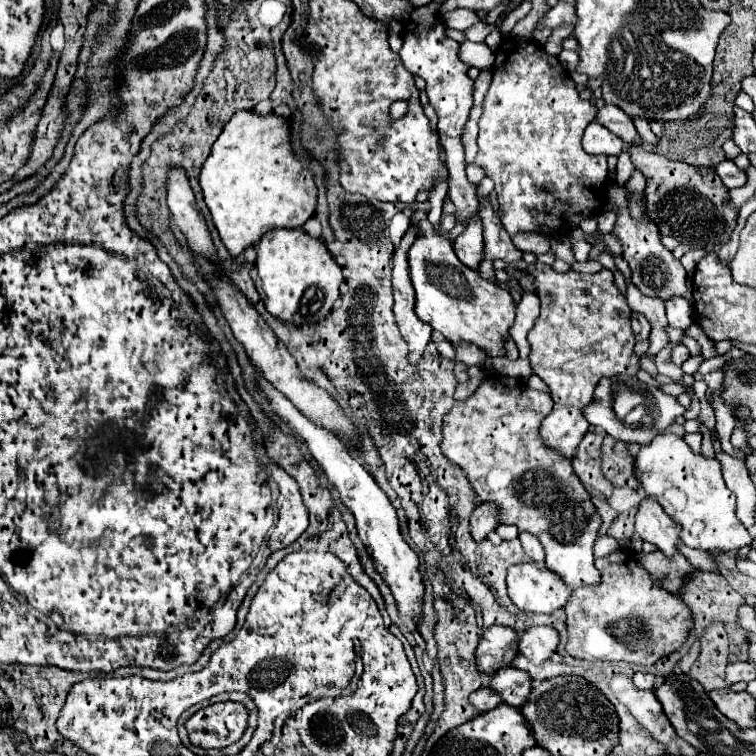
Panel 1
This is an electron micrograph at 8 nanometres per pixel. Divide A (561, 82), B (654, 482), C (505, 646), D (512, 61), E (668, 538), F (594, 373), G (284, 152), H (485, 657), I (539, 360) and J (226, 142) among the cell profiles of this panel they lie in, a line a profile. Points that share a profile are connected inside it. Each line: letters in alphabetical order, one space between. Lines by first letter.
A D
B
C H
E
F I
G J

